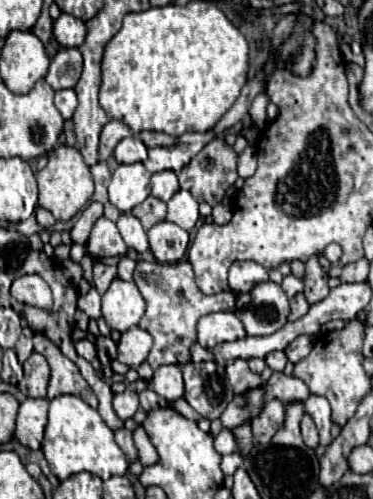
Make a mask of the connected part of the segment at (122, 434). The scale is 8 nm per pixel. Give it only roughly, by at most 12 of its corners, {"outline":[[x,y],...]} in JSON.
{"outline":[[126,428],[114,430],[118,446],[126,452],[128,460],[138,458],[132,432]]}

